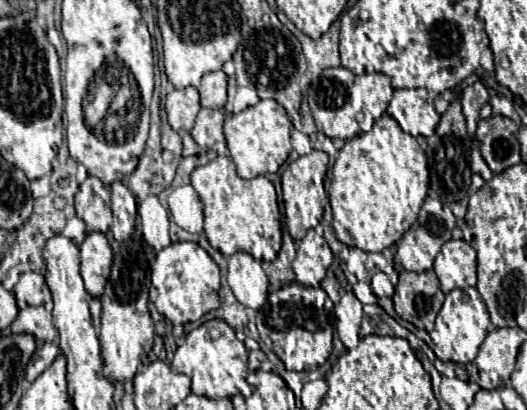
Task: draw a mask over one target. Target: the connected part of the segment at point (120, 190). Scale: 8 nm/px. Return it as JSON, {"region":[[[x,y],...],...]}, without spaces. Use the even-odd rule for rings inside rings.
{"region":[[[123,182],[111,184],[111,210],[113,210],[113,222],[109,232],[113,234],[113,238],[119,242],[131,238],[137,210],[135,210],[135,198]]]}

